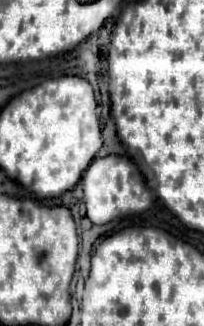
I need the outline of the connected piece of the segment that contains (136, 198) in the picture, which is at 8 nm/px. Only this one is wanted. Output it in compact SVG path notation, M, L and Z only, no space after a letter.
M110 154L104 158L94 158L82 176L86 214L92 224L108 224L110 220L126 214L138 214L150 208L152 192L146 186L138 166L128 156Z

